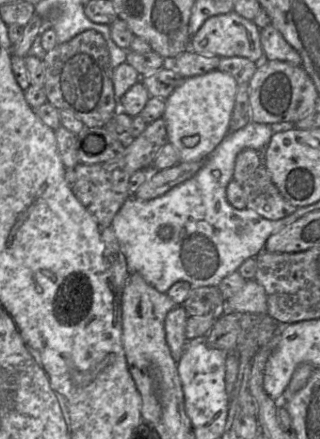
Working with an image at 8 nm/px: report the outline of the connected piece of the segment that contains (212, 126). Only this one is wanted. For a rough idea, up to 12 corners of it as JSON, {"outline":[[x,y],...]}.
{"outline":[[218,69],[165,100],[180,162],[206,160],[229,133],[238,83]]}

